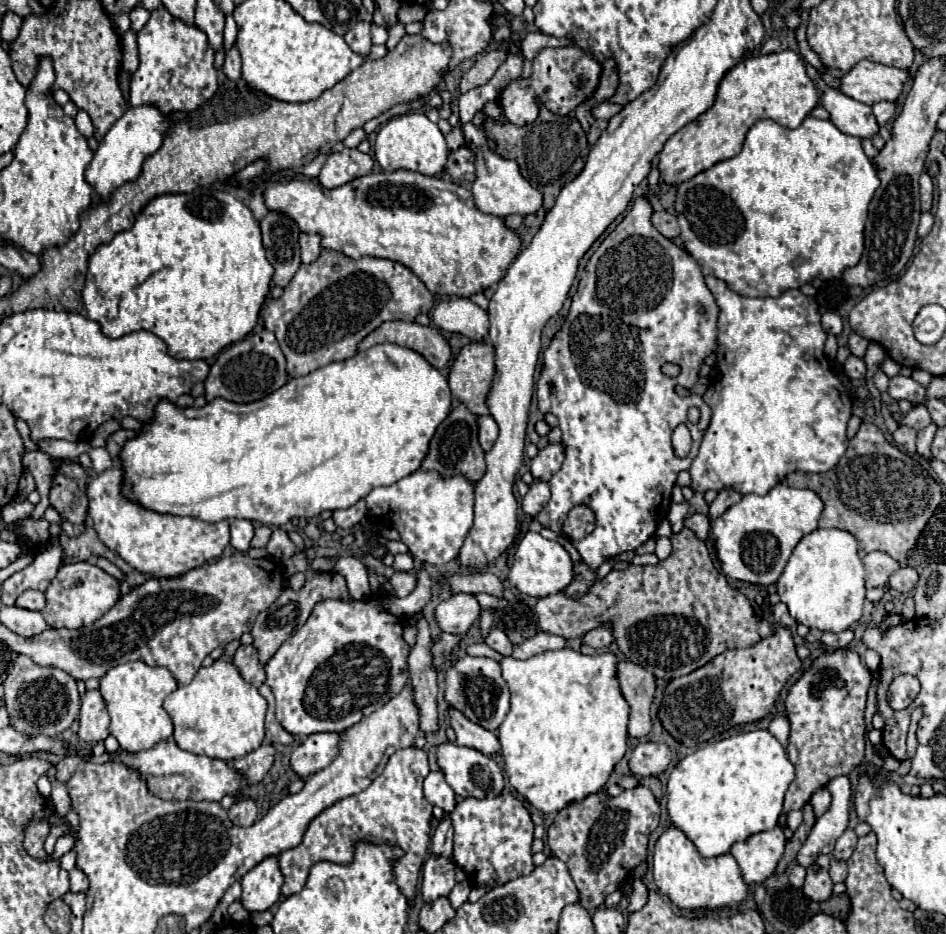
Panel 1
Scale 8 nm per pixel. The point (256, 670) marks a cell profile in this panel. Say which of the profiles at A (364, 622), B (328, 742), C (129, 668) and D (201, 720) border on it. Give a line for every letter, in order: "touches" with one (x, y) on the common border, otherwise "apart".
A: touches (265, 673)
B: apart
C: apart
D: touches (241, 674)

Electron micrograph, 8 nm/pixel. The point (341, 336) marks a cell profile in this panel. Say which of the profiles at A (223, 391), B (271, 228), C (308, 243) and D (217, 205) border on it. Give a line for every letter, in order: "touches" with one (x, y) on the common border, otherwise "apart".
A: touches (280, 348)
B: touches (293, 276)
C: touches (313, 261)
D: touches (262, 308)

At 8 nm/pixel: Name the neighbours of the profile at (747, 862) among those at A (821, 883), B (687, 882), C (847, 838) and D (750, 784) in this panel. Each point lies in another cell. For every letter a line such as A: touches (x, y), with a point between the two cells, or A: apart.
A: apart
B: touches (739, 869)
C: apart
D: touches (751, 835)

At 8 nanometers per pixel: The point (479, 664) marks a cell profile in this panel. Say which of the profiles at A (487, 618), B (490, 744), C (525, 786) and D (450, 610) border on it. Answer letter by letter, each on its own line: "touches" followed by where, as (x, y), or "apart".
A: apart
B: touches (470, 719)
C: touches (509, 693)
D: apart

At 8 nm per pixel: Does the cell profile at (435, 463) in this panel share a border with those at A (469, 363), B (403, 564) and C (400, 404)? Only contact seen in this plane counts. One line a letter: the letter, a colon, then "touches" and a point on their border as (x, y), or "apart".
A: touches (470, 409)
B: apart
C: touches (432, 437)

